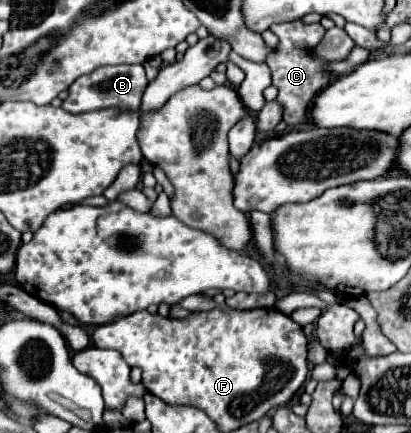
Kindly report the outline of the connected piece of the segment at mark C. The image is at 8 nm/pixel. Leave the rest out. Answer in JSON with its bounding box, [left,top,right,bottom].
[267,21,329,125]

